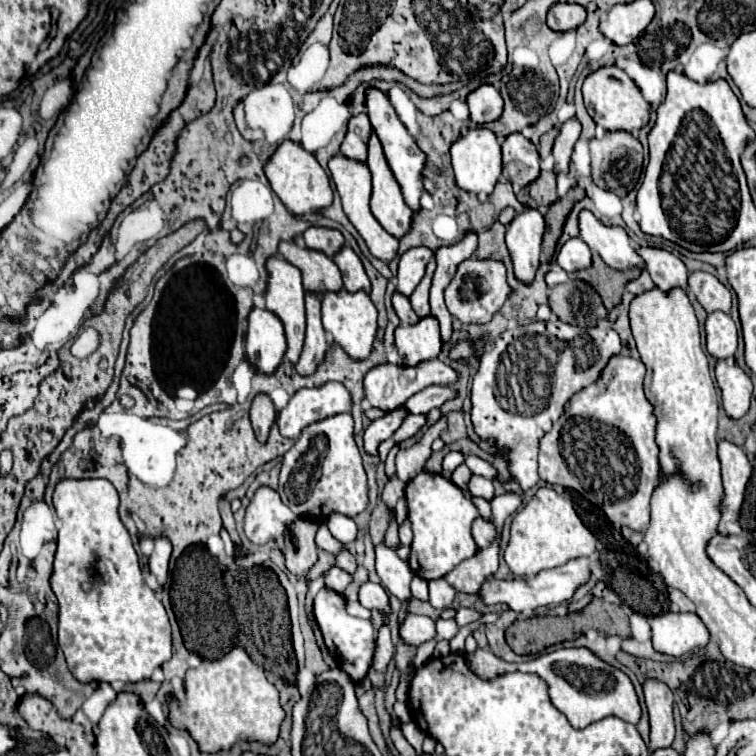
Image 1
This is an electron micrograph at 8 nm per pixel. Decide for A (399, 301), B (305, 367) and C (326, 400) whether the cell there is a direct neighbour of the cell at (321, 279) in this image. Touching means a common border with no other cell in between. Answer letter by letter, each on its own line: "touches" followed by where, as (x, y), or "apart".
A: apart
B: touches (313, 293)
C: apart

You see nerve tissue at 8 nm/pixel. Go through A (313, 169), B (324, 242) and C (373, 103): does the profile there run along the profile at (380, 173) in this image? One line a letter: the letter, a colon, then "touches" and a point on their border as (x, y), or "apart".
A: apart
B: apart
C: touches (392, 172)

